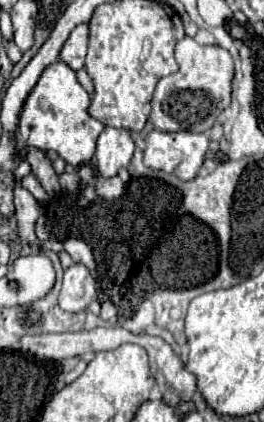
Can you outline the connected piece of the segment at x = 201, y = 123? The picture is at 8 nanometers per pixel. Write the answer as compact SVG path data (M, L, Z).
M185 36L175 46L175 58L179 70L159 80L153 94L153 110L149 122L161 132L207 132L217 116L231 102L231 80L233 80L233 58L221 46L203 46L193 38Z

